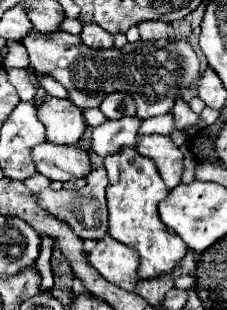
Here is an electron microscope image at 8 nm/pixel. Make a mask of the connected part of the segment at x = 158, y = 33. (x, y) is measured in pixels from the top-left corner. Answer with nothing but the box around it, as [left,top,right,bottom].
[137,20,169,40]

